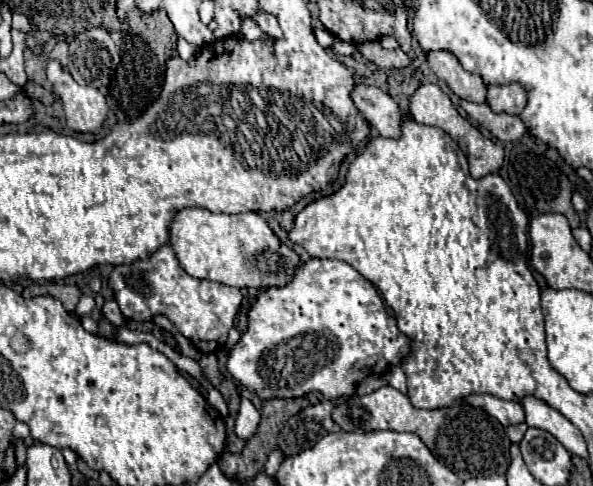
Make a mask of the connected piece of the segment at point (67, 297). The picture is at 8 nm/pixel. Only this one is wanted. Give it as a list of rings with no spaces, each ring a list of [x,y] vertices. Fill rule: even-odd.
[[[48,282],[48,284],[42,284],[42,286],[32,286],[32,294],[34,296],[38,296],[38,294],[54,296],[66,306],[68,312],[74,312],[76,302],[80,298],[80,290],[76,286],[66,286],[66,284],[56,284],[56,282]]]

